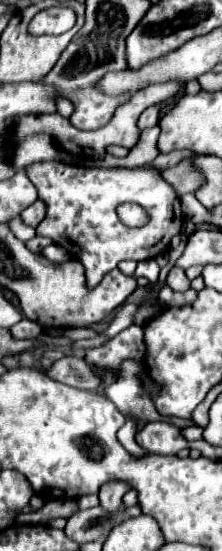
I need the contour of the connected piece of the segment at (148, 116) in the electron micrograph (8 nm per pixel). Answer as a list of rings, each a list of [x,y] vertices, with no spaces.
[[[153,105],[153,107],[149,107],[149,109],[145,109],[145,111],[141,113],[141,117],[139,117],[139,121],[137,121],[137,127],[139,127],[141,131],[145,131],[145,129],[155,127],[157,121],[159,121],[159,107]]]

